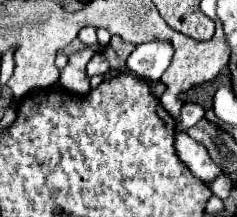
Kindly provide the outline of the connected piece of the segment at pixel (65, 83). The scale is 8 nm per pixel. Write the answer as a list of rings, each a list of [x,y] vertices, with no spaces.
[[[88,47],[72,53],[68,57],[68,65],[60,71],[60,85],[76,95],[80,95],[80,93],[86,95],[90,91],[90,79],[86,75],[86,65],[96,53],[98,51],[88,49]]]

